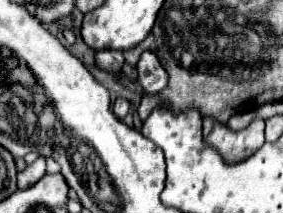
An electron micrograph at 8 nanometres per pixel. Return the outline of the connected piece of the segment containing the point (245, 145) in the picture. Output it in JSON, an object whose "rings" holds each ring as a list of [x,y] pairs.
{"rings":[[[206,117],[204,135],[206,143],[218,149],[228,163],[236,163],[250,157],[256,149],[264,145],[264,121],[256,121],[242,131],[232,131],[228,129],[228,125]]]}

